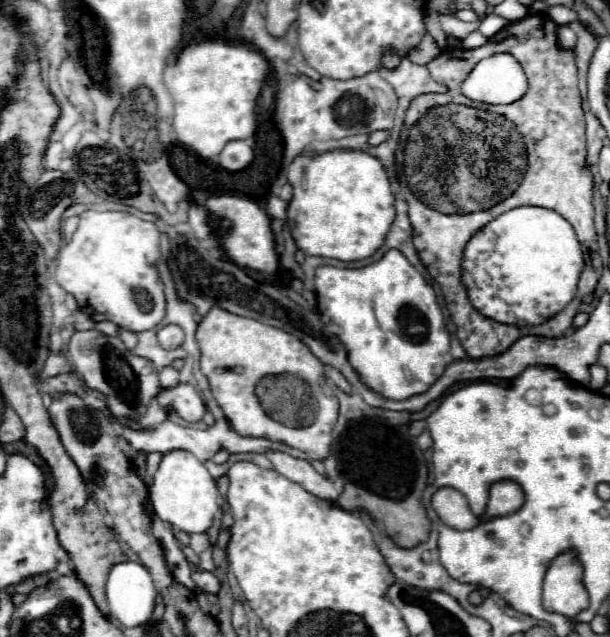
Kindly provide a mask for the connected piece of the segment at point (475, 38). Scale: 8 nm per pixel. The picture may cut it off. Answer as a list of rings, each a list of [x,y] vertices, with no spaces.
[[[475,30],[475,32],[471,32],[463,42],[461,42],[461,46],[463,48],[479,48],[479,46],[483,46],[487,42],[487,38],[479,32],[479,30]]]

